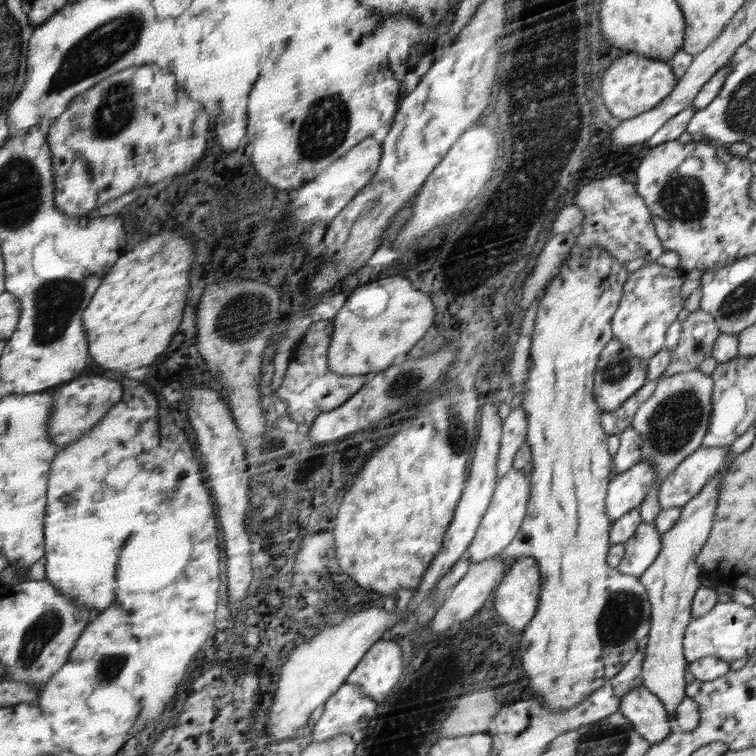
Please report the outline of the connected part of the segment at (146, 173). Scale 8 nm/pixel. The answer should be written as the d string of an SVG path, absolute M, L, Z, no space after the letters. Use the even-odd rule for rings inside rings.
M156 65L132 67L92 86L88 94L76 97L70 108L56 117L54 125L46 130L47 142L52 146L58 210L88 216L92 210L102 209L100 204L106 200L182 174L202 158L210 116L200 102L186 96L176 81Z

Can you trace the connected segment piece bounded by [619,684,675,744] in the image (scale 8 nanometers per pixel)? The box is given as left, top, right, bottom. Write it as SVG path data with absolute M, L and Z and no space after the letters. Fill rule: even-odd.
M644 684L628 691L621 700L619 712L630 719L635 730L651 744L659 744L675 731L663 701Z

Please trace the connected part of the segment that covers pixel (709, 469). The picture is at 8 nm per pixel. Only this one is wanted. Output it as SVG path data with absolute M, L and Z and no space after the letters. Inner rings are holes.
M728 447L701 448L678 466L659 488L660 509L684 507L705 488L715 474L729 464Z

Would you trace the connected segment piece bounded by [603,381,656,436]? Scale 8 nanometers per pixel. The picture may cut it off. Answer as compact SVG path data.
M646 382L640 391L636 391L636 395L632 395L632 398L625 401L618 409L604 413L604 430L618 436L624 432L624 430L631 426L638 408L652 396L655 389L656 382Z

